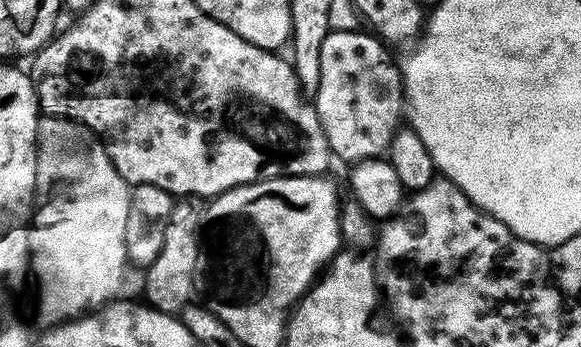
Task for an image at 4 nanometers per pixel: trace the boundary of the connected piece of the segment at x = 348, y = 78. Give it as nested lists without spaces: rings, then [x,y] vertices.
[[[329,30],[326,41],[322,41],[320,62],[320,90],[318,92],[318,114],[328,147],[337,160],[345,159],[348,165],[363,159],[379,159],[392,144],[392,138],[402,123],[405,110],[404,88],[400,81],[400,68],[388,56],[389,48],[367,30]]]

